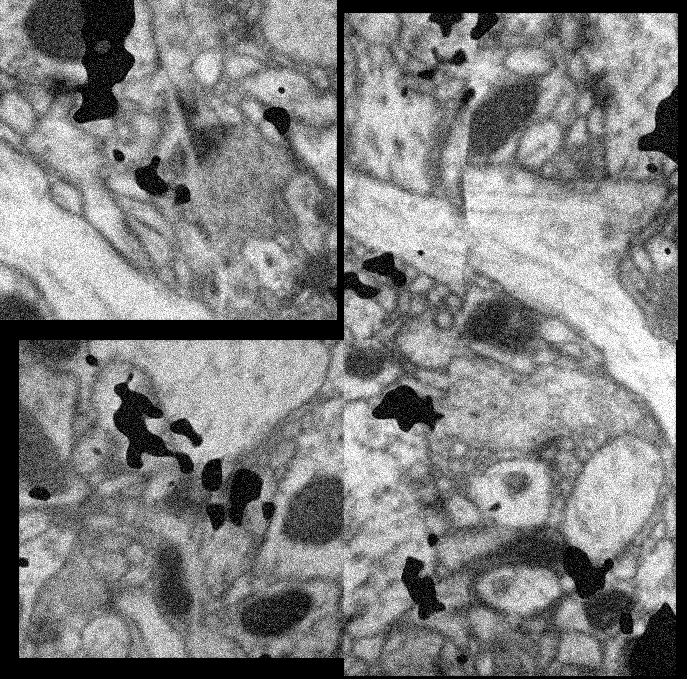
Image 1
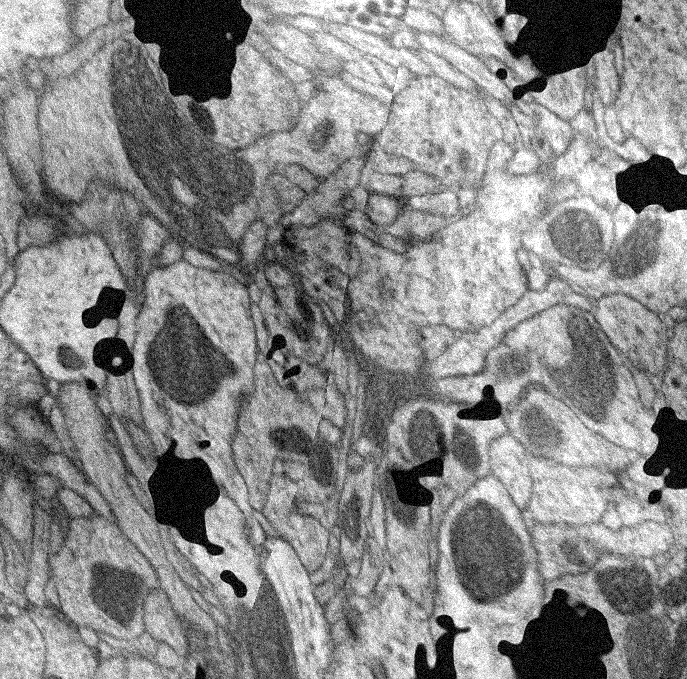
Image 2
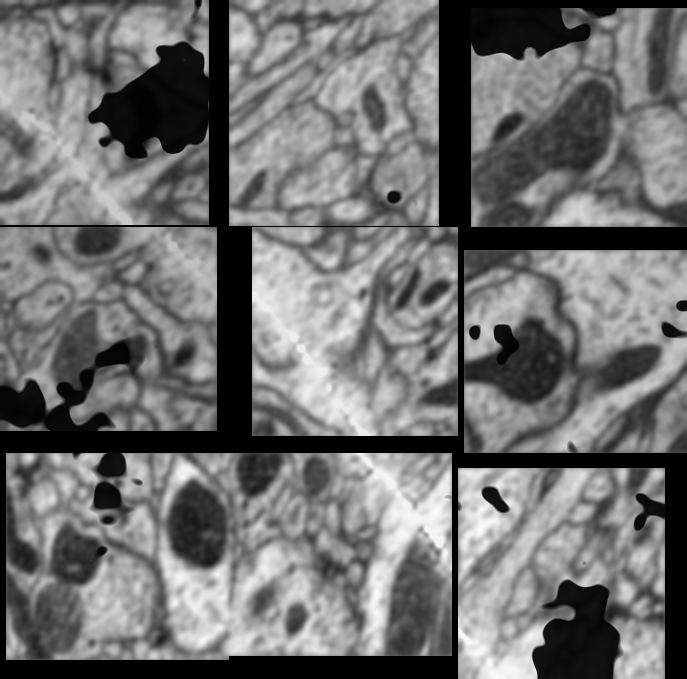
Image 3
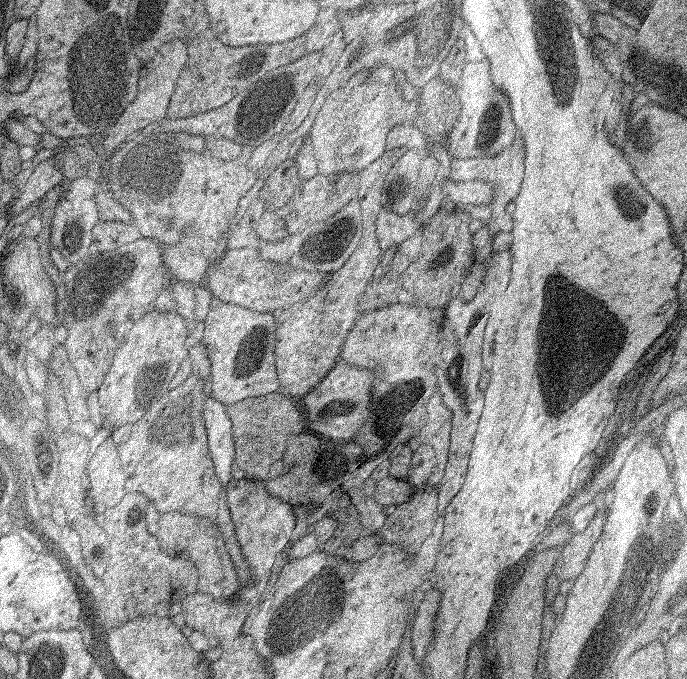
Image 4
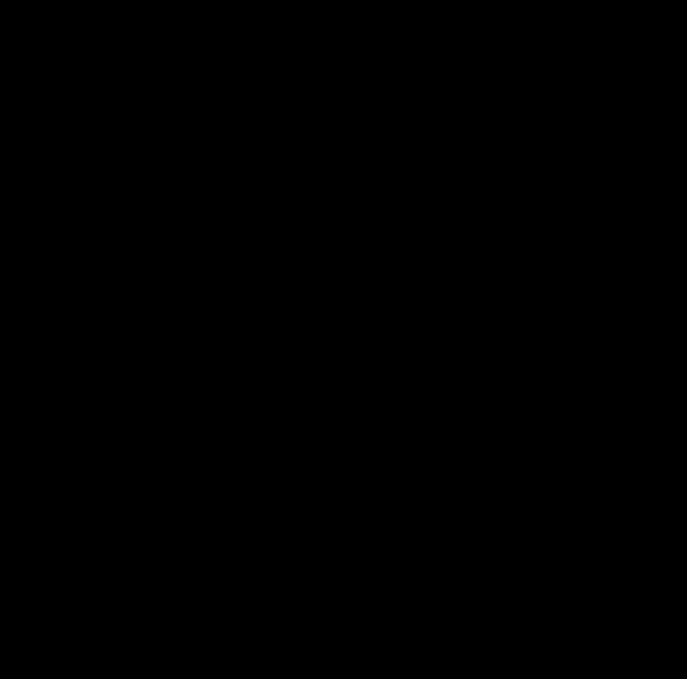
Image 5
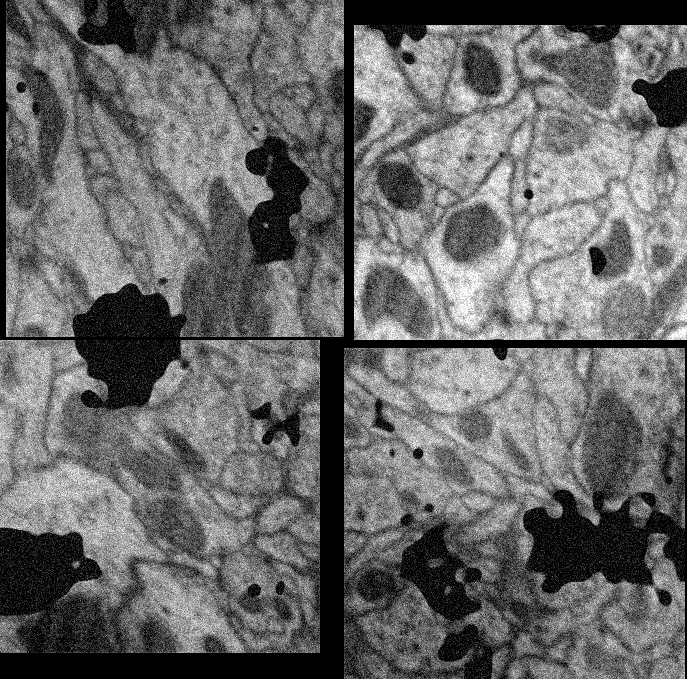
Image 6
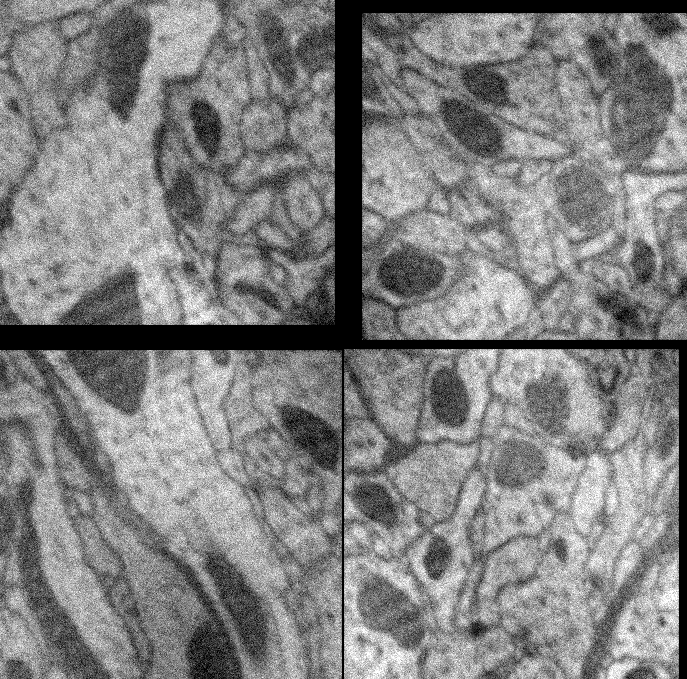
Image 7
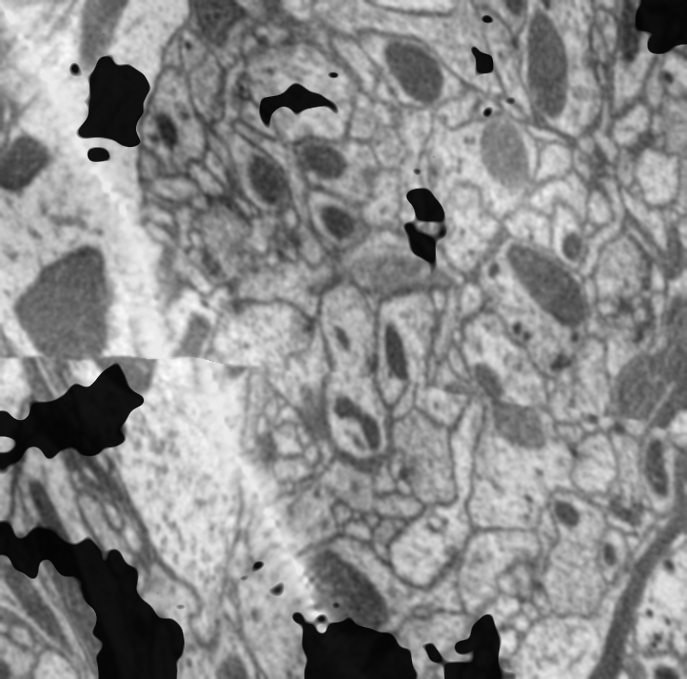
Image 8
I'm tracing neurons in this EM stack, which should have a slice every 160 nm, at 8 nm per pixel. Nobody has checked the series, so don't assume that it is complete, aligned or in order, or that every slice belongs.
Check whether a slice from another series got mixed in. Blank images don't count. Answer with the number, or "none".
1

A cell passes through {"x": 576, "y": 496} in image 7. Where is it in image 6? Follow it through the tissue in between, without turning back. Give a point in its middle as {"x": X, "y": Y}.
{"x": 641, "y": 181}

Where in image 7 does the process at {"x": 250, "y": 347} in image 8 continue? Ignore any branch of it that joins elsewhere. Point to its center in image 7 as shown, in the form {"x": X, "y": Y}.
{"x": 306, "y": 391}

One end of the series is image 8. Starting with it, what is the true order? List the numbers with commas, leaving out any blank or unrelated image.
8, 4, 7, 6, 3, 2

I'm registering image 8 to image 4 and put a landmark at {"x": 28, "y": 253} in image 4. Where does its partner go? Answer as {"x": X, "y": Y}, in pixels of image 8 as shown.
{"x": 626, "y": 265}

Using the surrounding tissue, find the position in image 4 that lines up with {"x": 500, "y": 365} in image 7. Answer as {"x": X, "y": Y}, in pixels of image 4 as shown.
{"x": 193, "y": 335}

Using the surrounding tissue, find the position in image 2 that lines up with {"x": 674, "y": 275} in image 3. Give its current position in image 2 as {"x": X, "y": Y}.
{"x": 42, "y": 273}

